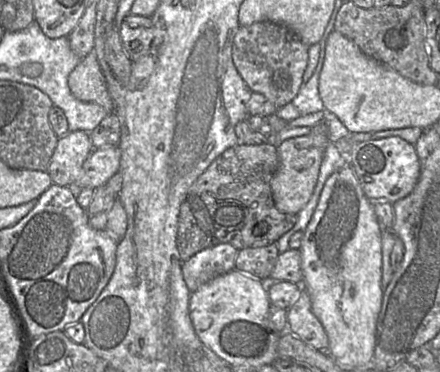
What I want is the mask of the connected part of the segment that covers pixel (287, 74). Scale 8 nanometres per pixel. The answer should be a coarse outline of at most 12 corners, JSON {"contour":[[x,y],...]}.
{"contour":[[240,26],[234,65],[277,109],[298,94],[308,46],[287,27]]}

